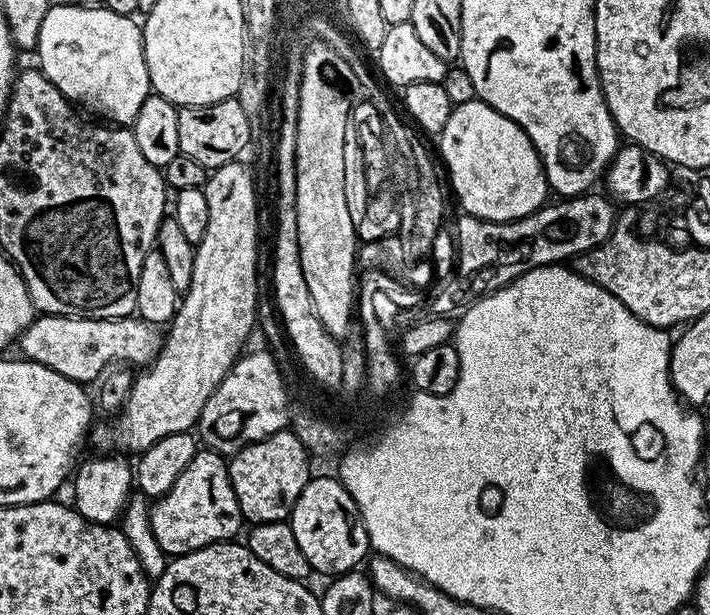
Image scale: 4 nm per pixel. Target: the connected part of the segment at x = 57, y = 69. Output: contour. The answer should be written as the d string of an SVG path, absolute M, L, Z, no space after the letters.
M62 2L53 3L46 18L42 18L42 30L38 30L34 55L40 59L40 71L46 78L50 78L50 82L54 82L54 86L58 86L58 90L66 99L81 109L93 108L94 111L101 112L105 121L116 126L131 125L138 110L142 110L142 102L146 102L152 92L150 74L146 70L144 33L141 25L133 17L114 14L114 10L103 6L83 8L66 6Z

